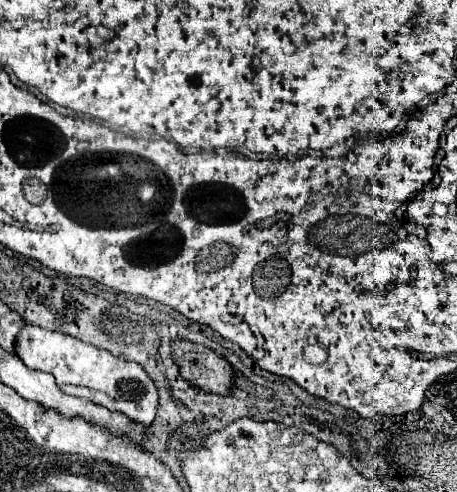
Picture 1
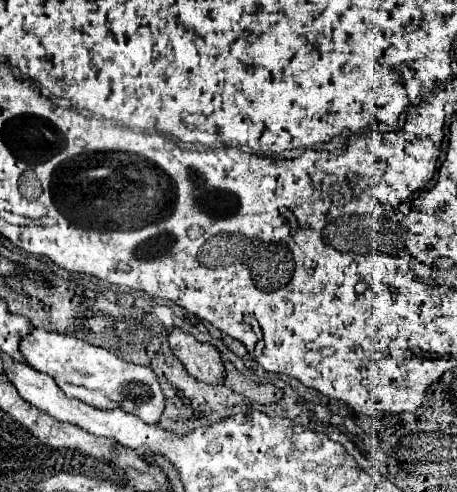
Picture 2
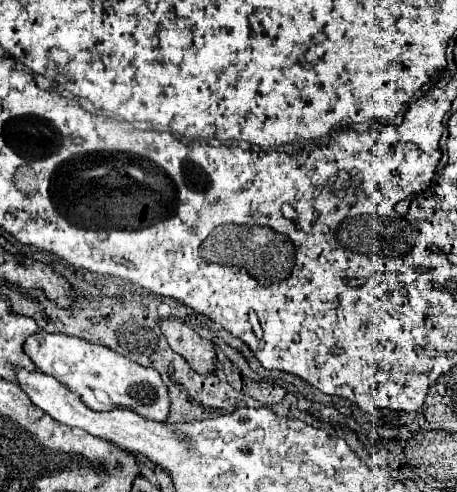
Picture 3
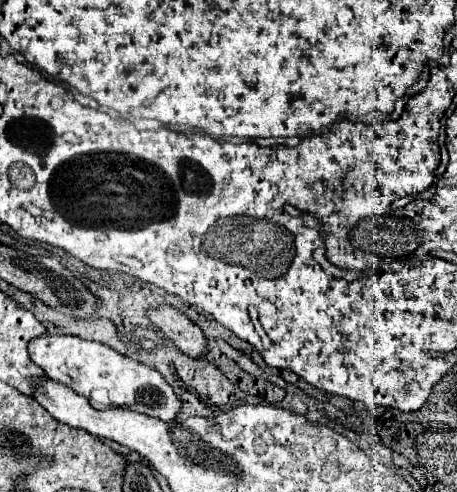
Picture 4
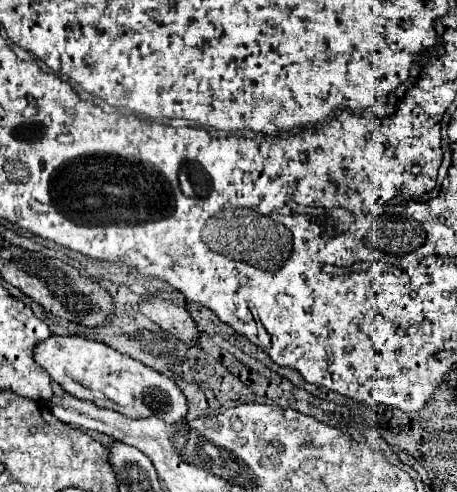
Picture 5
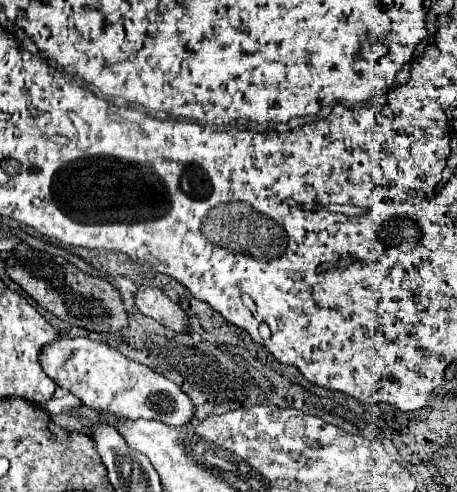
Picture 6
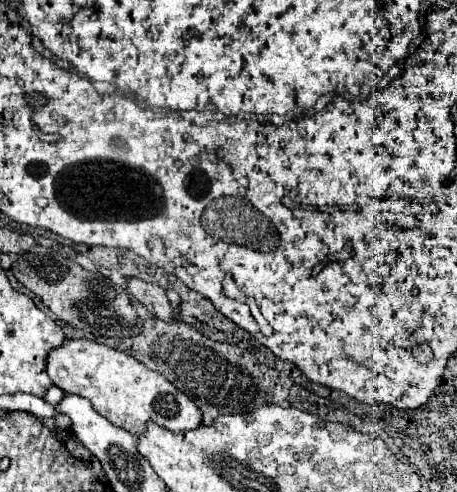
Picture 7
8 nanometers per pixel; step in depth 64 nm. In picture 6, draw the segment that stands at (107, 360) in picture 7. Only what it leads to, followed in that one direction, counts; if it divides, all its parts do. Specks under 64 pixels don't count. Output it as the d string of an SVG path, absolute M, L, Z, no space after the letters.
M60 336L42 348L38 362L60 388L68 390L70 394L80 398L82 404L88 404L92 408L116 412L116 416L130 420L154 418L168 426L188 424L194 416L192 402L172 380L140 362L122 356L118 350L110 348L104 342Z

